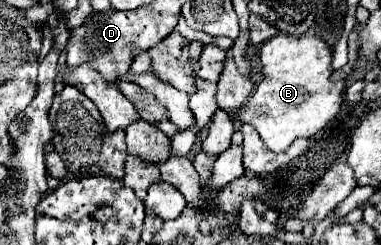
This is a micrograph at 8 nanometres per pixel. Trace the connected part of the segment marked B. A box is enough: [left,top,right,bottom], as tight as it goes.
[235,35,345,153]

